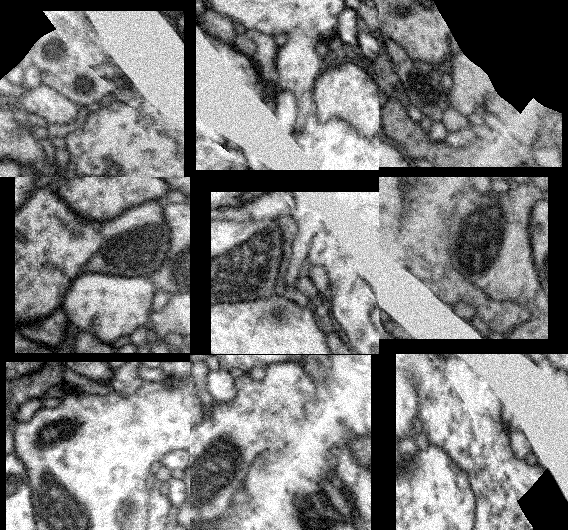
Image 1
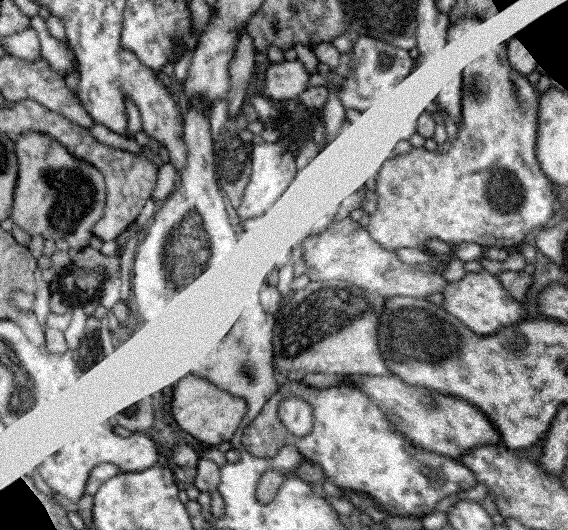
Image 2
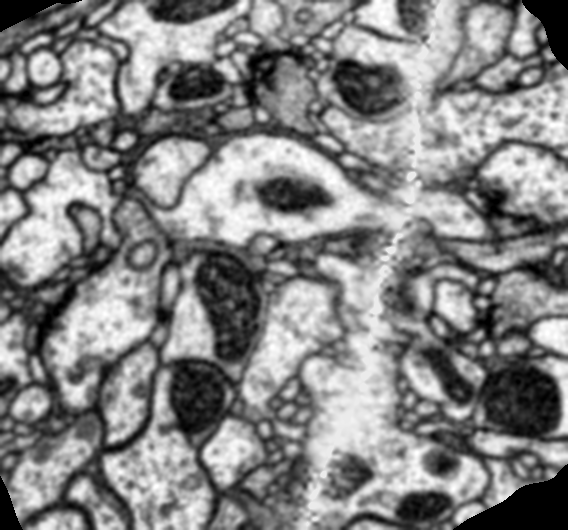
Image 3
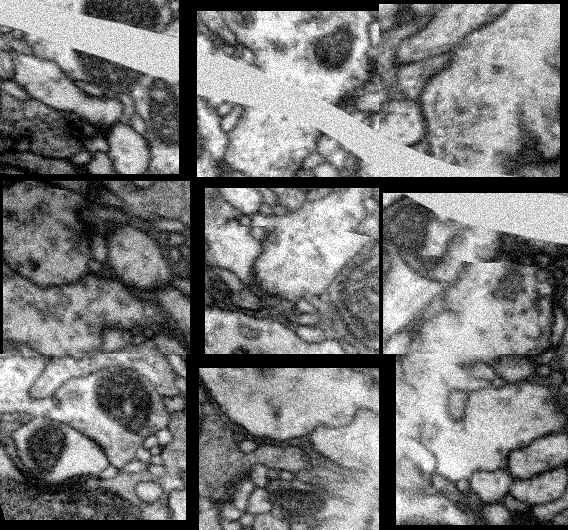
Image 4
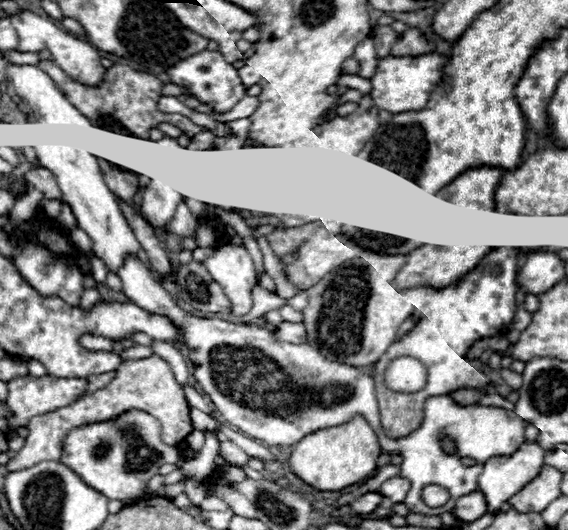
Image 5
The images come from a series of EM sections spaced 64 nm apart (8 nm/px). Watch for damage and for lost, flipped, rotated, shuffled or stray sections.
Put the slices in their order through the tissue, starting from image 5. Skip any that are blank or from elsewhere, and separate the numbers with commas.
5, 2, 3, 4, 1

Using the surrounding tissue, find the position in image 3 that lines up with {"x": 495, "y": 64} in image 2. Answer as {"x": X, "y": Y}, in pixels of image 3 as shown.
{"x": 464, "y": 488}

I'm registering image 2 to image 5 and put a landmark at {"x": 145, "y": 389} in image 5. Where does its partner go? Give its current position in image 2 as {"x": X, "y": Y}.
{"x": 122, "y": 178}

